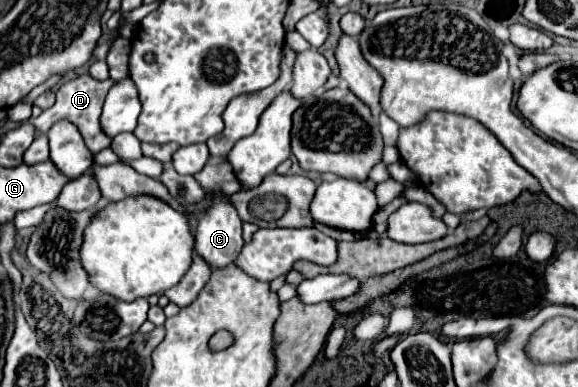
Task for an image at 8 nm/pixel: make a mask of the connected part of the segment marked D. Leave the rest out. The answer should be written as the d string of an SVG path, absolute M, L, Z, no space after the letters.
M83 74L83 76L75 78L75 80L63 82L63 84L59 86L59 90L57 90L57 100L55 100L55 104L53 104L51 108L43 110L41 116L29 118L27 122L35 128L37 134L47 134L47 130L49 130L55 122L67 120L67 122L71 122L71 124L75 124L75 126L79 128L79 132L83 134L85 146L95 154L95 152L99 152L99 150L103 150L103 148L107 148L107 146L111 144L111 138L107 138L107 136L101 132L101 126L99 126L101 106L103 106L103 100L105 100L105 96L107 96L107 92L109 92L111 86L113 86L113 80L111 80L111 78L105 80L105 82L97 82L97 80L93 80L89 74Z

